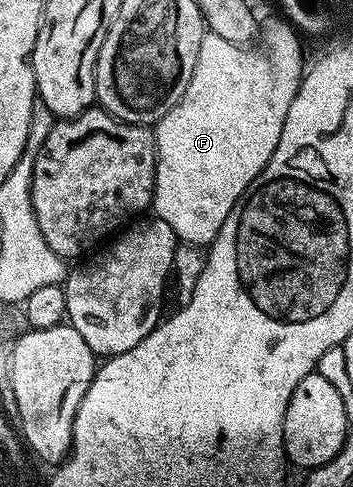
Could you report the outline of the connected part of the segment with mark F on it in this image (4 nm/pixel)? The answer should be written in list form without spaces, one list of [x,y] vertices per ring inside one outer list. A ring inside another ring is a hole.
[[[270,21],[266,25],[265,22],[264,28],[260,33],[262,50],[259,53],[254,50],[254,47],[233,45],[232,43],[228,43],[228,39],[220,39],[220,35],[209,31],[203,32],[202,42],[200,43],[200,55],[196,55],[196,67],[192,71],[192,79],[188,83],[188,91],[184,91],[182,101],[176,103],[176,107],[172,107],[172,111],[168,111],[168,115],[161,117],[157,125],[153,126],[154,149],[158,153],[158,162],[154,168],[154,199],[152,209],[157,217],[164,219],[164,223],[168,223],[168,227],[172,227],[172,231],[178,237],[179,242],[209,247],[216,239],[220,227],[224,227],[224,219],[228,219],[232,207],[236,207],[236,203],[242,198],[246,188],[254,182],[256,175],[260,175],[260,171],[264,171],[264,167],[272,159],[272,151],[276,151],[276,143],[280,143],[280,131],[284,127],[284,119],[288,115],[288,107],[298,93],[298,85],[304,76],[302,45],[298,42],[298,39],[300,39],[299,34],[289,24],[282,21],[281,23]]]

